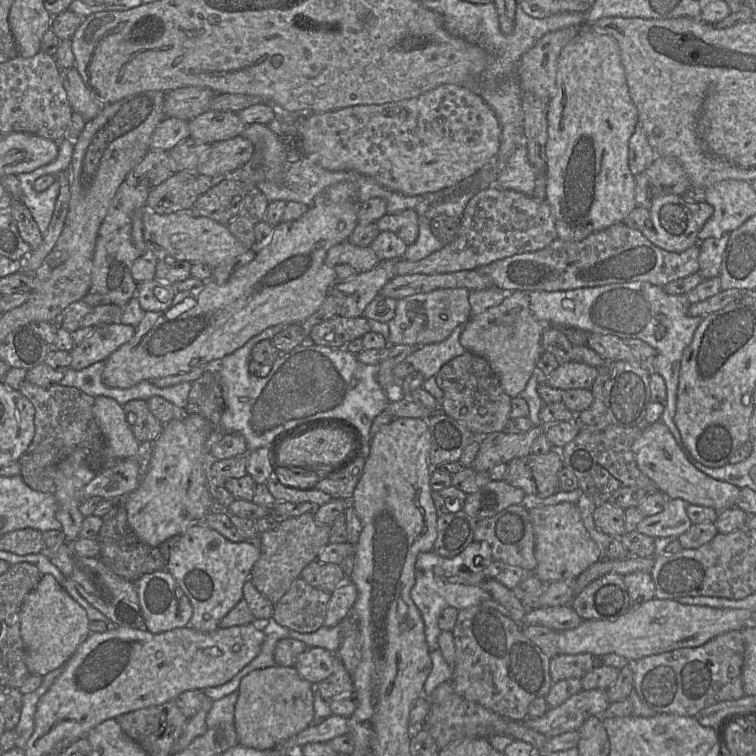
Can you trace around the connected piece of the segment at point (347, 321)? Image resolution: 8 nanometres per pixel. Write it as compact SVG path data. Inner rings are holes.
M334 316L333 318L315 325L307 339L316 345L340 349L348 342L362 338L370 332L368 319L364 316L345 318Z

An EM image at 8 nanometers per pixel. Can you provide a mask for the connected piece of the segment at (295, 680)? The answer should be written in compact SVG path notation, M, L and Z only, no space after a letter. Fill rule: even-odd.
M294 666L257 669L240 682L234 724L239 744L257 750L273 749L314 722L314 687Z

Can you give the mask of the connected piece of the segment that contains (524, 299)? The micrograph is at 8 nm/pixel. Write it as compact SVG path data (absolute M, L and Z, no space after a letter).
M514 291L514 292L510 293L499 306L489 308L488 310L486 310L485 312L483 312L481 314L472 316L465 323L465 328L460 335L460 343L466 349L466 351L471 352L473 354L480 355L480 356L484 357L489 362L492 369L499 377L503 389L511 398L519 397L521 392L526 388L526 385L527 385L529 379L531 378L531 376L533 375L535 368L537 368L537 362L538 362L542 352L544 352L542 349L542 346L541 346L541 338L542 338L543 331L545 330L546 327L553 327L553 326L545 326L544 324L540 323L535 318L535 316L532 313L531 308L530 308L529 293L531 293L531 292Z

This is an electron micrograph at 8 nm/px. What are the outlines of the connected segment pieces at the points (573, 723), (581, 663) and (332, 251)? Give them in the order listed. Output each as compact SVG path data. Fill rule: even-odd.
M604 689L581 690L560 706L549 709L542 717L526 718L524 724L548 738L570 731L578 731L591 716L602 721L602 714L609 706Z
M590 653L576 655L558 654L550 659L549 672L552 684L564 679L582 679L593 668L603 665Z
M347 240L330 248L325 258L325 263L335 270L338 281L367 272L379 262L370 246L359 247Z

